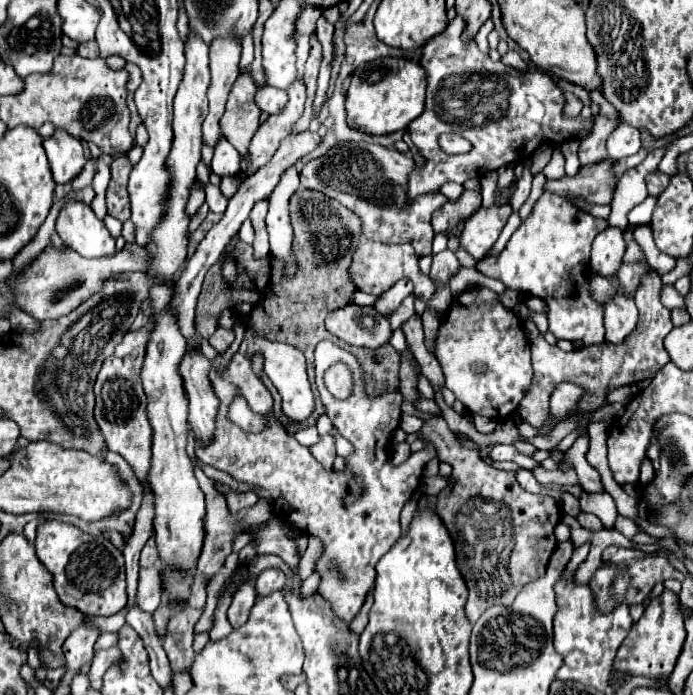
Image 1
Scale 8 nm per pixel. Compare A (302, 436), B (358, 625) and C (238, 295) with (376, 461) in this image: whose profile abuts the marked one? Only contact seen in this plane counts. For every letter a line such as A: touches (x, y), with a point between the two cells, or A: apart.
A: touches (300, 442)
B: touches (360, 608)
C: touches (333, 343)

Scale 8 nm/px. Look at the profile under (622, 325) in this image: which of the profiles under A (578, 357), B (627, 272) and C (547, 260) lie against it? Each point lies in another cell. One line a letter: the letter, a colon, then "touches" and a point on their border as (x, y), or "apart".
A: touches (633, 330)
B: touches (624, 295)
C: touches (603, 323)

